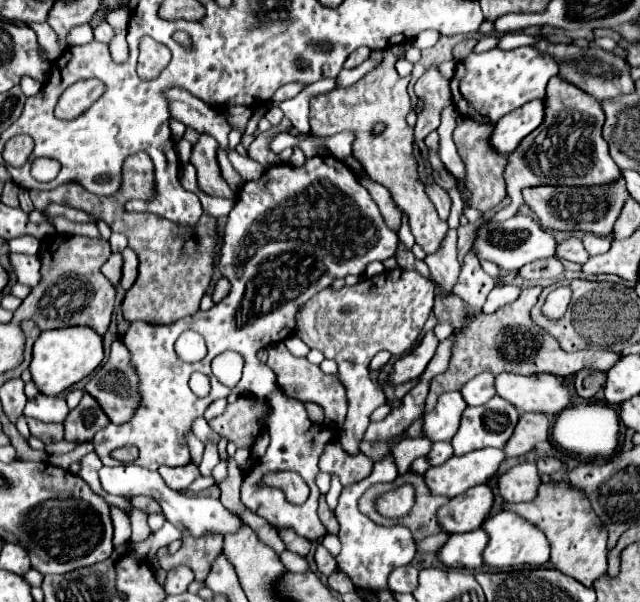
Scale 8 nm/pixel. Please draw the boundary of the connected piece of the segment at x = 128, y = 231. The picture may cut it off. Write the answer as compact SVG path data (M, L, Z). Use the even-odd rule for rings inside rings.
M76 183L60 185L52 191L30 191L30 197L36 209L44 209L48 203L82 209L88 215L104 219L112 231L128 237L128 247L132 247L140 259L138 279L126 291L126 299L122 303L122 311L128 321L148 321L156 325L168 325L198 311L200 299L212 279L212 257L216 255L216 239L218 239L216 219L202 215L194 229L180 229L176 223L168 223L158 215L128 213L122 209L124 199L98 197L88 193Z

